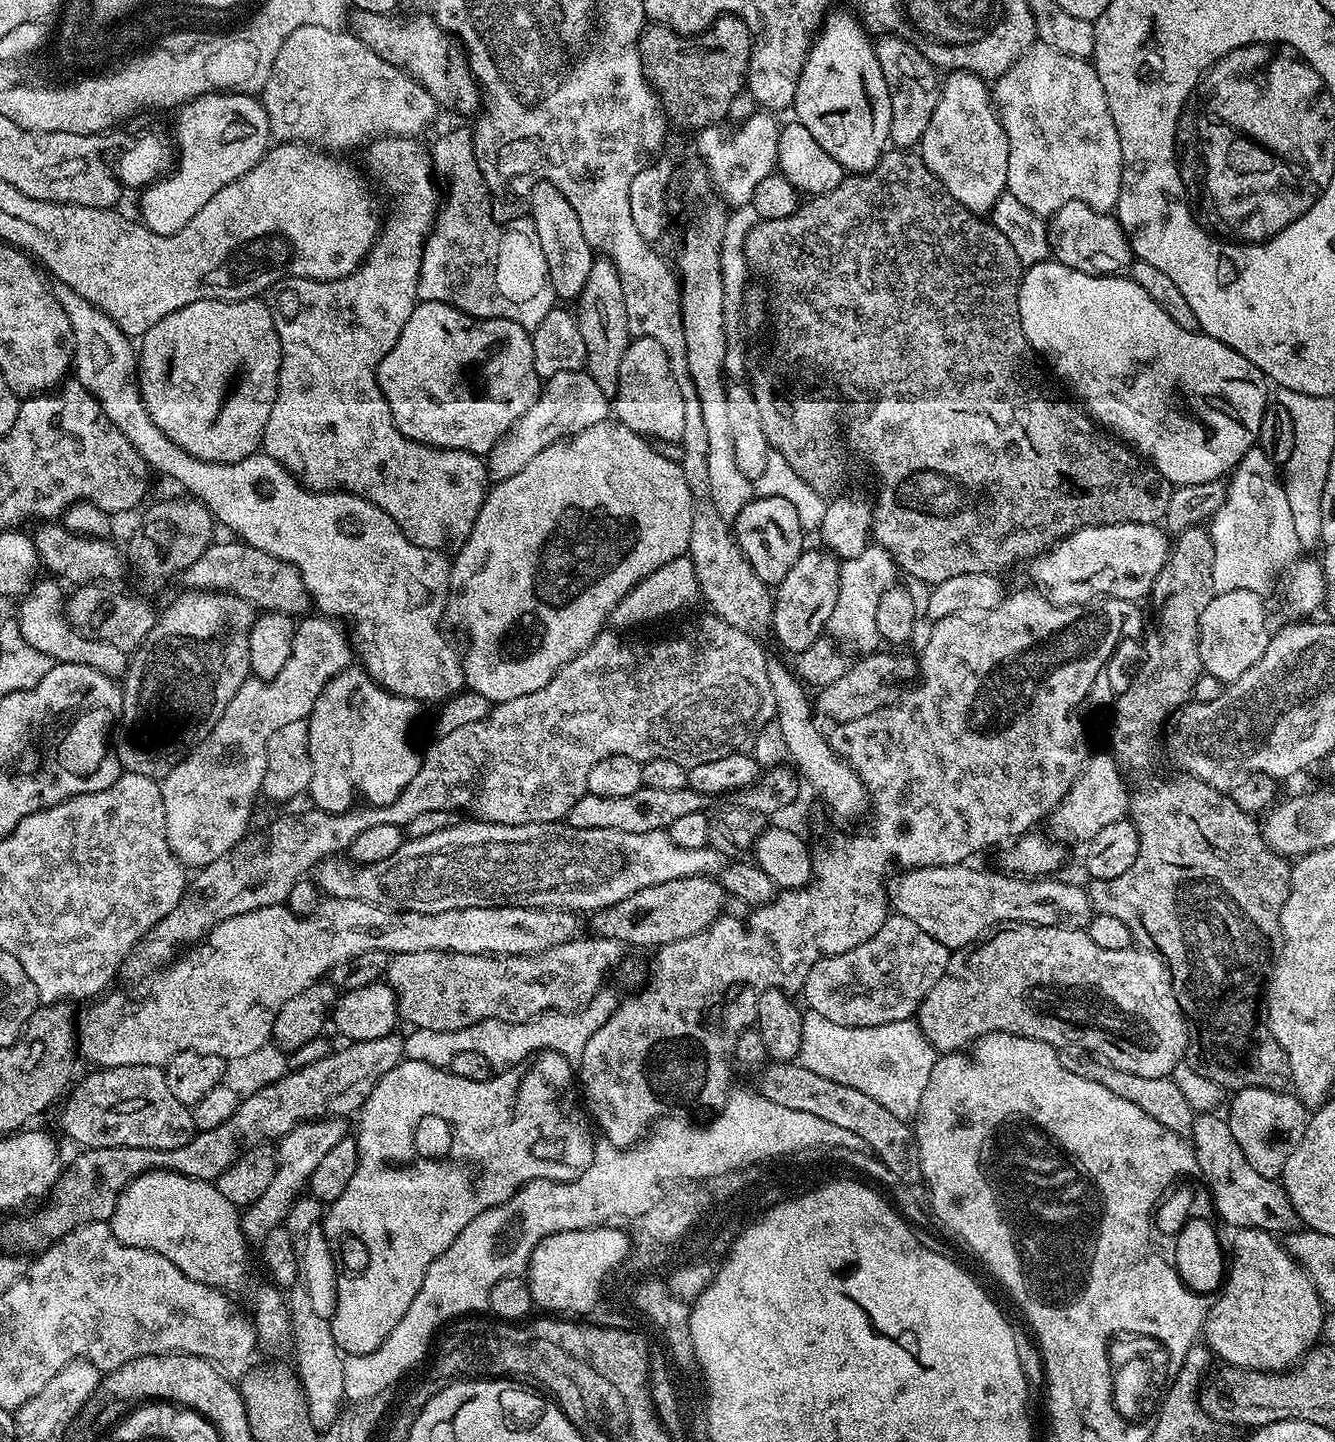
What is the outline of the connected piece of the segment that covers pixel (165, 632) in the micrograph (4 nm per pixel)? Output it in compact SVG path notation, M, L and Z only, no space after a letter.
M195 590L181 591L181 596L169 606L168 609L159 613L155 626L149 632L149 636L144 643L136 649L130 660L130 674L125 675L122 680L122 691L124 693L124 711L122 713L122 724L124 720L124 737L120 740L120 745L115 745L115 755L120 757L120 766L124 772L133 772L139 776L145 776L157 782L166 778L178 762L187 758L188 753L208 735L208 732L222 718L222 710L238 694L238 686L242 686L244 680L250 676L250 653L248 643L250 642L250 630L255 622L258 612L249 600L243 600L234 595L233 592L197 592Z

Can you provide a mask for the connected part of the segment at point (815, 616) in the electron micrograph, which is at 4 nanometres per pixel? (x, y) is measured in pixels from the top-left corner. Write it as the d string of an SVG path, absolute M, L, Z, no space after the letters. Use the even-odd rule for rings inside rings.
M809 547L800 555L798 562L794 562L786 578L775 585L770 630L790 654L806 650L806 646L811 646L819 636L825 635L834 602L838 602L840 565L841 561L823 547Z

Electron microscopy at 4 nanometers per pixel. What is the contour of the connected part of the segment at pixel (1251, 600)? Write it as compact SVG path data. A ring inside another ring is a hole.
M1235 588L1225 592L1217 592L1212 597L1210 606L1202 610L1202 618L1198 622L1198 654L1200 667L1205 673L1218 678L1227 686L1233 684L1262 654L1266 654L1266 646L1270 639L1268 616L1264 613L1261 593Z

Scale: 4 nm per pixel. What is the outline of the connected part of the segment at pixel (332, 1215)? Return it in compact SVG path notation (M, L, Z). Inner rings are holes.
M548 1048L535 1052L523 1064L514 1064L510 1068L497 1071L486 1081L472 1081L470 1078L456 1076L448 1068L435 1068L426 1062L405 1058L376 1083L370 1098L366 1098L358 1113L360 1129L354 1132L358 1146L358 1162L354 1178L350 1178L350 1186L342 1190L342 1195L333 1204L327 1205L323 1215L325 1240L329 1243L336 1263L336 1305L330 1313L330 1319L334 1342L341 1353L365 1356L378 1350L378 1346L386 1342L390 1330L394 1330L394 1326L402 1322L402 1314L410 1310L410 1302L414 1302L414 1294L418 1294L422 1278L426 1278L426 1270L430 1270L432 1263L442 1253L450 1250L454 1238L458 1238L458 1234L462 1234L462 1230L466 1230L466 1226L470 1226L470 1222L474 1222L478 1214L506 1202L523 1184L529 1184L532 1180L576 1180L588 1169L594 1147L593 1129L585 1109L576 1108L576 1100L578 1104L578 1080L574 1075L573 1061Z

